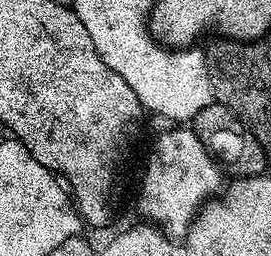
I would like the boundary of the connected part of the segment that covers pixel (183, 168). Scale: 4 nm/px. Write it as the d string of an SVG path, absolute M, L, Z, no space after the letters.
M191 128L172 129L176 130L168 130L157 136L148 154L148 163L140 178L140 195L136 198L136 206L144 217L141 219L155 224L169 236L180 236L200 213L201 206L211 195L208 193L219 188L221 167Z

